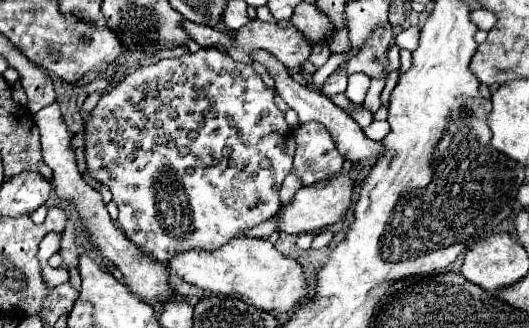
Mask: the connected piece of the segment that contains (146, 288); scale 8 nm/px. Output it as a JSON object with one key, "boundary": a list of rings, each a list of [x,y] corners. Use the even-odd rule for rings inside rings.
{"boundary":[[[58,103],[48,105],[46,109],[40,109],[34,117],[40,135],[42,135],[42,157],[46,161],[46,165],[54,171],[54,187],[60,199],[72,201],[74,207],[80,213],[80,219],[84,221],[84,225],[88,227],[90,235],[92,235],[92,243],[96,243],[96,247],[100,249],[100,253],[110,259],[124,275],[124,283],[140,297],[148,299],[148,301],[166,301],[166,297],[170,297],[174,291],[168,285],[168,271],[166,266],[146,255],[140,253],[140,249],[136,249],[136,245],[124,237],[124,233],[120,229],[116,229],[116,225],[110,221],[110,215],[106,211],[106,205],[102,203],[102,197],[96,189],[92,189],[82,175],[76,169],[76,159],[74,159],[74,151],[70,147],[70,133],[64,125],[64,119],[60,115],[60,107]]]}

